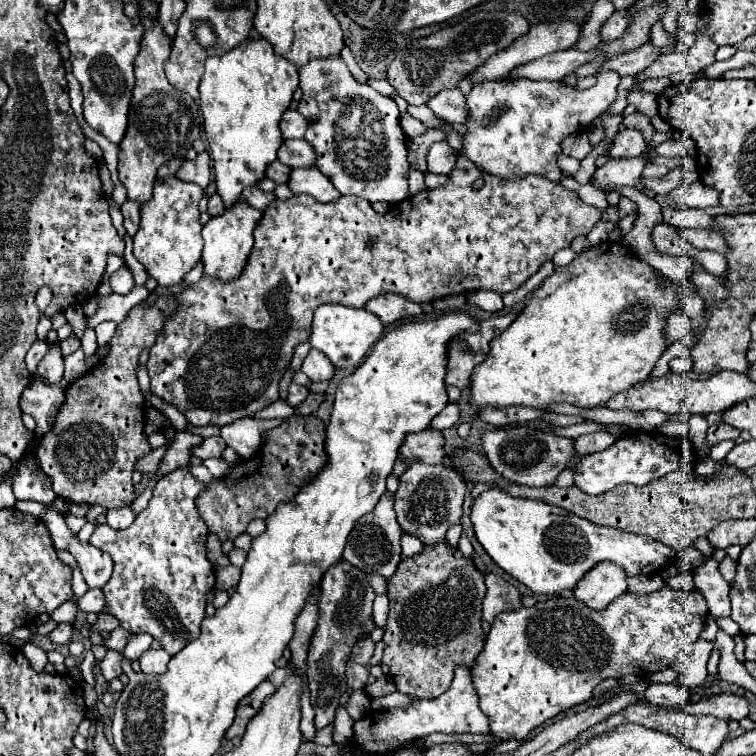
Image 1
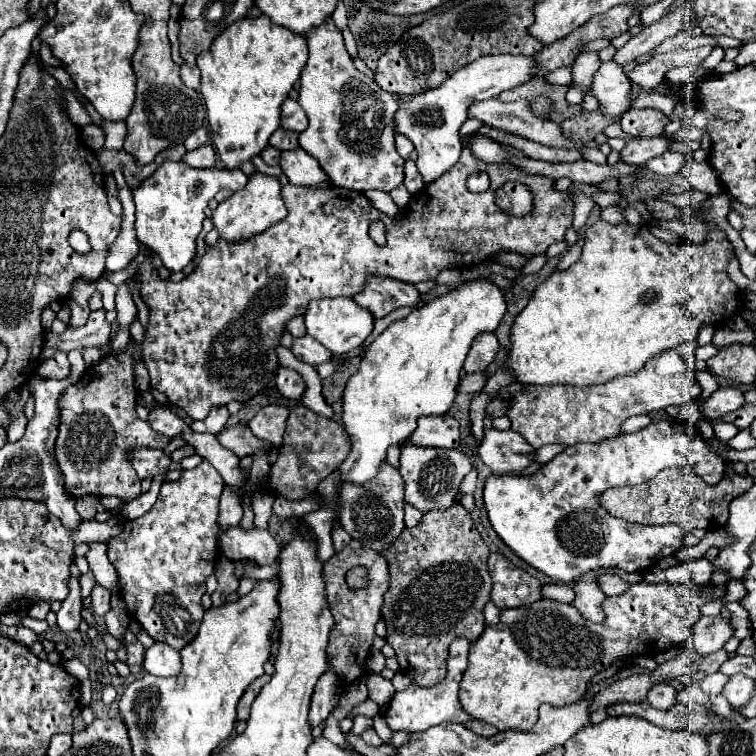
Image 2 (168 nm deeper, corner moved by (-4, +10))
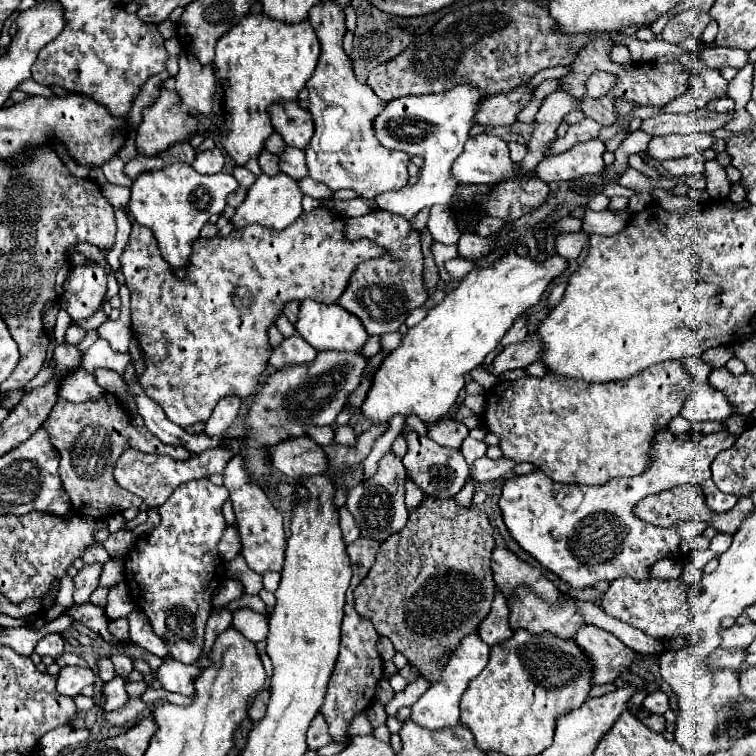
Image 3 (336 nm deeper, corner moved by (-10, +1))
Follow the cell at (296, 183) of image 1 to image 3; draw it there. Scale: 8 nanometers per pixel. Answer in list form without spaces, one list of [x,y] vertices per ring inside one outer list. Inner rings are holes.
[[[286,147],[284,153],[280,155],[280,171],[290,175],[292,179],[304,179],[308,175],[306,171],[306,157],[302,149],[296,147]]]

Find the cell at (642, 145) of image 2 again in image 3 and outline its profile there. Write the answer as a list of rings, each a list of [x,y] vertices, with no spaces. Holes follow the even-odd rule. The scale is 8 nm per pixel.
[[[696,133],[696,135],[664,135],[654,137],[648,145],[648,153],[652,159],[666,161],[676,157],[686,157],[692,153],[704,153],[716,143],[716,137],[710,133]]]

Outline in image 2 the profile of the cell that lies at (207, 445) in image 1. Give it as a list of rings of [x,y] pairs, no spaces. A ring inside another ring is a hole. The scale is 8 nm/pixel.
[[[228,426],[222,432],[218,432],[216,438],[226,450],[232,450],[238,458],[244,458],[256,452],[258,448],[266,446],[266,442],[258,440],[246,426]]]

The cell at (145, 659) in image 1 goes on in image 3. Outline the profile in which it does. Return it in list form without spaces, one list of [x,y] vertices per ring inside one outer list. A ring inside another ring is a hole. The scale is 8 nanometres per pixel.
[[[164,661],[158,669],[158,681],[166,691],[180,693],[180,695],[194,695],[194,681],[202,671],[196,665],[184,665],[172,661]]]

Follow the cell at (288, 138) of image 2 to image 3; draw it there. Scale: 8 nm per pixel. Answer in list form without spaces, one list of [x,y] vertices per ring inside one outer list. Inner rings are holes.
[[[272,133],[272,135],[264,141],[264,149],[270,151],[270,153],[274,153],[274,155],[278,155],[284,147],[286,147],[286,143],[282,141],[282,137],[280,137],[278,133]]]

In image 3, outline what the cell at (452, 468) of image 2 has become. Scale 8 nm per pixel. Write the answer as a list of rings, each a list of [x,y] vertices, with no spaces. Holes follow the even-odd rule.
[[[416,431],[406,433],[408,453],[404,455],[404,467],[414,483],[418,483],[424,491],[424,495],[440,495],[440,499],[454,497],[468,481],[470,477],[470,465],[464,461],[464,455],[460,449],[450,449],[434,443],[430,437],[418,435]]]

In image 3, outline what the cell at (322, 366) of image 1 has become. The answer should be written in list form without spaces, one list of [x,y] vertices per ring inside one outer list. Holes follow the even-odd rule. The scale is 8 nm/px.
[[[300,335],[284,337],[278,347],[272,349],[272,355],[268,359],[268,365],[280,369],[282,365],[294,365],[294,363],[310,363],[316,357],[316,349],[308,347]]]

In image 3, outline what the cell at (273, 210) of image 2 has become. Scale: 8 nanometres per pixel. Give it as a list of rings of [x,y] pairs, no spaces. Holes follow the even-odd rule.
[[[278,173],[274,177],[260,175],[254,181],[254,185],[248,189],[244,203],[236,209],[236,213],[230,221],[234,223],[236,229],[258,223],[262,227],[280,231],[280,229],[286,229],[288,225],[292,225],[300,215],[302,215],[302,191],[298,189],[298,181],[284,175],[284,173]]]

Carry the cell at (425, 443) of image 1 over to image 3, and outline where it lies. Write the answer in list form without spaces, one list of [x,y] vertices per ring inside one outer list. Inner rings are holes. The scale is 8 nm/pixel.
[[[442,419],[440,423],[428,427],[428,437],[444,447],[460,449],[466,435],[468,435],[468,427],[460,421],[454,421],[454,419]]]

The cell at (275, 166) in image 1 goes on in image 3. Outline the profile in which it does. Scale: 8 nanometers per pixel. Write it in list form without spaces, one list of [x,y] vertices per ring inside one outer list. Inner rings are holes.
[[[262,151],[258,155],[258,163],[260,163],[262,173],[266,173],[266,175],[276,175],[280,171],[278,169],[278,155],[272,155],[268,151]]]

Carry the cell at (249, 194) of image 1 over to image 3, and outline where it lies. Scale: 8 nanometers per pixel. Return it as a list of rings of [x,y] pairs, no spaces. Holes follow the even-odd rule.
[[[172,163],[164,169],[140,173],[138,179],[134,179],[128,209],[140,225],[152,229],[162,257],[172,267],[180,269],[186,265],[188,255],[192,253],[192,243],[198,239],[200,229],[208,223],[214,211],[224,211],[226,197],[236,189],[238,181],[232,175],[200,175],[192,169],[192,165]]]

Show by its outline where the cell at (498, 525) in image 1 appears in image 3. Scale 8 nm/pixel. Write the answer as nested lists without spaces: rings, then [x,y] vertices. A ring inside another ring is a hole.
[[[660,431],[654,439],[652,465],[648,471],[632,479],[612,479],[612,483],[604,487],[552,483],[542,471],[512,477],[506,481],[500,497],[504,523],[522,549],[576,589],[592,587],[598,581],[610,583],[618,577],[646,579],[650,577],[650,567],[658,559],[687,557],[692,552],[688,541],[702,535],[706,523],[698,517],[690,517],[672,527],[656,527],[634,515],[636,503],[652,493],[692,483],[702,489],[708,509],[716,513],[730,511],[738,499],[722,493],[714,485],[710,463],[720,451],[732,447],[734,441],[736,437],[728,431],[710,435],[700,431],[688,431],[682,435]]]

